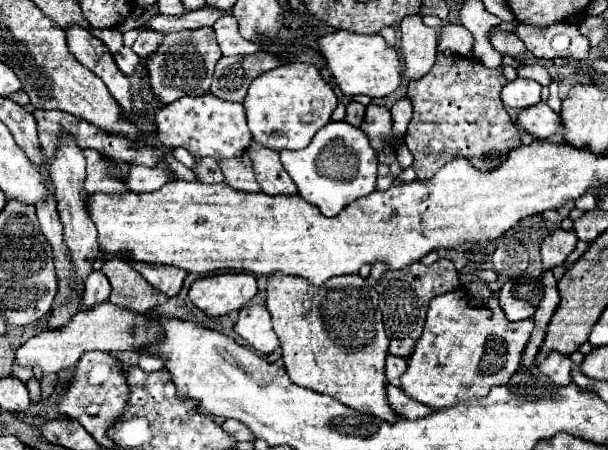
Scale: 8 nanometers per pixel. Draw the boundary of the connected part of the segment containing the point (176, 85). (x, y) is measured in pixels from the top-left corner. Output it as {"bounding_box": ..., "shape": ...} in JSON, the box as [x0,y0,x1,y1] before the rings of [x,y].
{"bounding_box":[147,28,221,104],"shape":[[[213,28],[171,32],[163,36],[163,42],[157,46],[157,50],[149,54],[147,68],[149,68],[151,88],[165,104],[175,102],[183,96],[207,94],[213,78],[213,68],[219,58],[221,58],[221,50],[215,40]]]}

